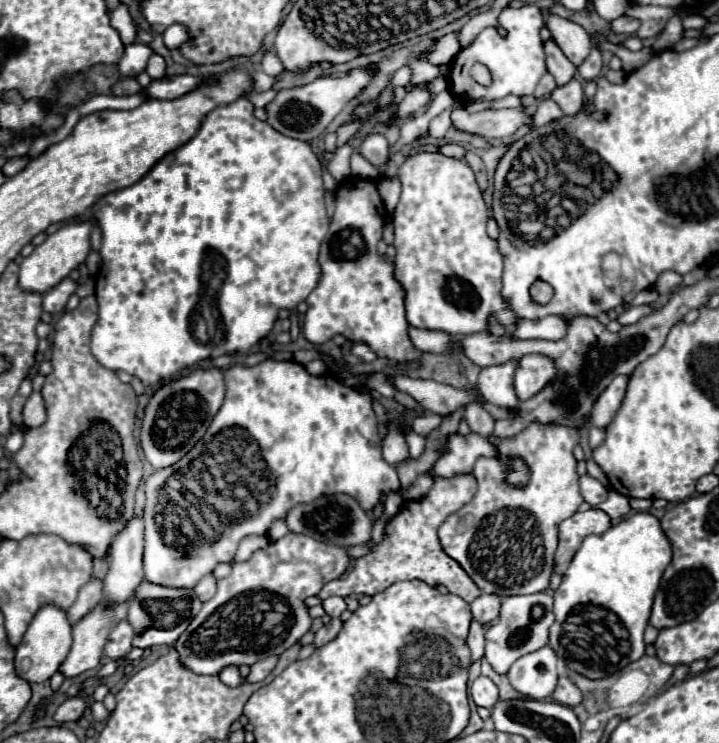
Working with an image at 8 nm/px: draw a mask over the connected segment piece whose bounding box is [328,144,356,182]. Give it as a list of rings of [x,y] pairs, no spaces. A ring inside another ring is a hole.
[[[344,144],[342,148],[336,150],[336,156],[334,160],[328,164],[328,170],[330,174],[336,178],[336,182],[342,182],[344,178],[350,176],[350,156],[356,152],[354,146],[350,144]]]

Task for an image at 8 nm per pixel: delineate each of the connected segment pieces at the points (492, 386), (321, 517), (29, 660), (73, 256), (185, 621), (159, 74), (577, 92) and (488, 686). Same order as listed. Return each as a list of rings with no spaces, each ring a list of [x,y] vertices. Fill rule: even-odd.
[[[508,360],[506,364],[486,366],[478,376],[478,390],[482,398],[490,404],[502,408],[516,408],[518,398],[514,392],[514,368],[518,360]]]
[[[334,494],[334,496],[320,496],[318,500],[312,500],[310,504],[296,504],[286,516],[286,526],[290,532],[306,534],[340,548],[350,548],[350,546],[370,542],[372,518],[352,496]]]
[[[42,606],[34,620],[30,622],[20,646],[16,648],[14,668],[20,678],[26,682],[44,682],[54,672],[58,672],[60,664],[66,660],[72,646],[72,626],[66,618],[66,612],[56,606]]]
[[[72,222],[58,228],[58,232],[50,234],[40,246],[34,248],[34,252],[22,260],[20,264],[20,286],[30,292],[48,292],[58,282],[62,282],[74,268],[78,268],[88,252],[90,252],[90,230],[92,222]]]
[[[144,580],[134,592],[134,600],[130,604],[128,618],[126,618],[130,622],[130,626],[134,628],[132,646],[134,648],[150,648],[150,646],[160,646],[160,644],[168,644],[168,646],[174,644],[178,640],[178,636],[194,620],[200,606],[202,606],[202,602],[194,594],[194,590],[166,588],[166,586],[150,584]]]
[[[152,54],[150,60],[148,60],[148,66],[146,66],[146,72],[150,74],[150,78],[154,78],[154,80],[164,78],[164,70],[166,70],[164,58],[158,56],[158,54]]]
[[[578,80],[568,82],[562,88],[556,88],[552,92],[552,100],[558,102],[558,106],[566,112],[566,114],[578,114],[584,106],[584,92],[582,92],[582,84]]]
[[[478,676],[470,686],[470,696],[476,706],[492,708],[498,702],[498,688],[490,678]]]

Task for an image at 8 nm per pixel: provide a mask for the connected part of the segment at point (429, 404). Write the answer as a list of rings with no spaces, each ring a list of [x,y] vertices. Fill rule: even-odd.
[[[392,376],[392,382],[398,390],[408,392],[416,402],[420,402],[428,412],[434,414],[450,414],[460,406],[466,406],[470,402],[484,402],[478,392],[472,390],[456,390],[452,386],[438,384],[434,380],[412,380],[408,376]]]

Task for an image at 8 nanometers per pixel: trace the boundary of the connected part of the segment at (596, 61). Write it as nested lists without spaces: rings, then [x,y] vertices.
[[[592,48],[588,58],[578,66],[578,74],[584,80],[596,80],[600,76],[600,70],[602,70],[602,54],[598,48]]]

